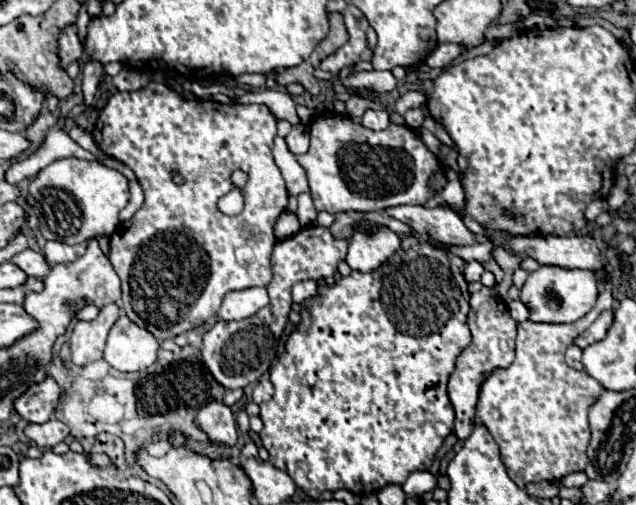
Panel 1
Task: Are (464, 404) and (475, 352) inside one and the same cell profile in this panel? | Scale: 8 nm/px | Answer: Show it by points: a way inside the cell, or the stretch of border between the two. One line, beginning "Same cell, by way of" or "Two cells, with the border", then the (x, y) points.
Same cell, by way of (465, 377), (474, 373)

